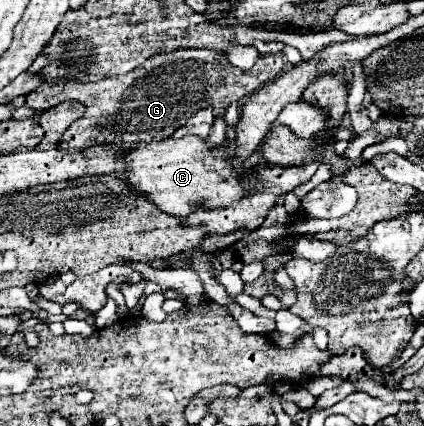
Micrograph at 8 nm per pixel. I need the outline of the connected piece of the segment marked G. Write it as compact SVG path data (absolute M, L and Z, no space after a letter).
M176 50L170 54L158 54L148 58L142 66L134 68L124 76L110 76L98 82L76 82L66 80L62 84L40 84L38 90L28 94L26 106L30 106L36 116L54 108L60 102L74 100L80 102L86 112L82 118L70 124L64 136L56 142L58 148L90 148L90 144L140 144L158 142L170 138L194 112L210 104L214 116L222 118L232 102L254 94L260 86L274 80L284 70L282 54L262 56L252 70L244 72L228 62L224 54L214 50Z

